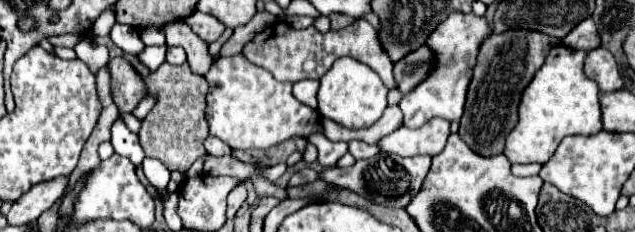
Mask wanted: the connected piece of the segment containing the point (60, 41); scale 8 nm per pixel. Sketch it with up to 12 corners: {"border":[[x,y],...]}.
{"border":[[68,33],[49,37],[54,47],[74,48],[80,36]]}

